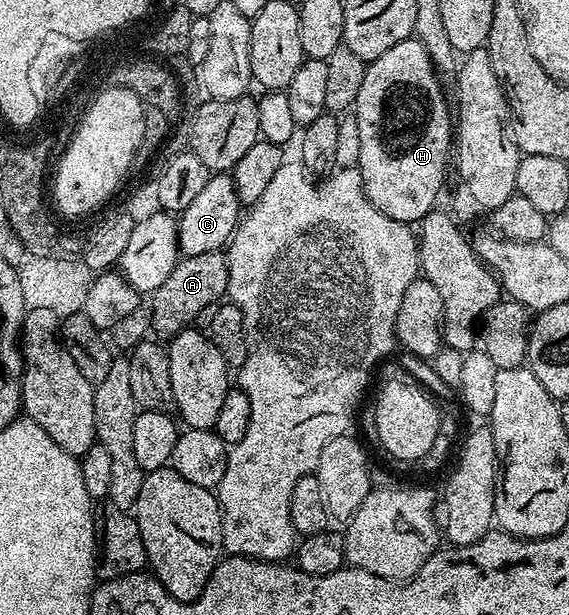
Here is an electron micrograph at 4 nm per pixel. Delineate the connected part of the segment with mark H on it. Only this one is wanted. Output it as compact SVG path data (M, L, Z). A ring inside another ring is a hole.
M414 36L394 44L394 48L390 48L387 52L382 52L382 56L378 56L374 61L367 63L367 68L368 71L362 80L362 89L358 92L358 100L354 107L354 117L358 120L358 136L362 143L358 169L362 176L364 191L368 199L374 204L374 208L378 208L378 212L382 212L387 218L416 224L437 205L436 197L439 196L440 189L444 186L444 173L447 172L448 166L450 170L450 155L454 150L454 118L450 113L450 102L449 99L448 102L444 99L446 91L440 85L440 78L436 74L436 69L432 67L432 61L426 52L426 48L422 48L422 44Z

